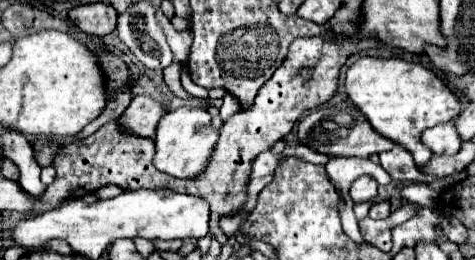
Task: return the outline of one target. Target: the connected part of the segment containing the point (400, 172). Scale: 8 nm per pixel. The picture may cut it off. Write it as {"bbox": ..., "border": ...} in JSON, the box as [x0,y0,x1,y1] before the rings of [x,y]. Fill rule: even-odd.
{"bbox":[379,145,436,183],"border":[[[395,145],[391,151],[383,151],[379,157],[381,157],[381,167],[395,181],[430,183],[436,179],[436,177],[417,171],[417,165],[413,163],[413,155],[405,147]]]}

